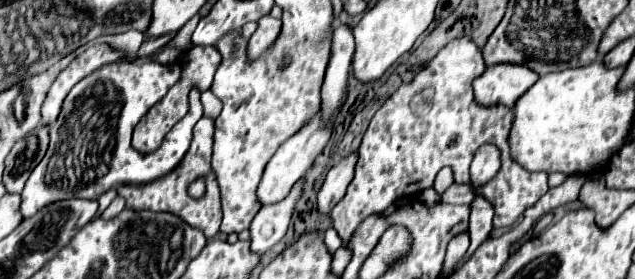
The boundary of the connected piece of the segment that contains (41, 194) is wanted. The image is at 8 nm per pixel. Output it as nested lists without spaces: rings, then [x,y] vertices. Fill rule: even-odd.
[[[151,59],[131,61],[131,63],[123,61],[123,63],[105,65],[105,67],[97,69],[95,73],[87,75],[83,81],[79,81],[65,97],[63,109],[61,109],[57,121],[51,125],[51,143],[49,143],[45,157],[33,169],[31,177],[25,183],[25,189],[21,193],[21,215],[33,217],[45,205],[61,201],[61,199],[73,199],[73,197],[99,199],[99,195],[105,193],[107,189],[115,187],[115,183],[149,183],[149,181],[155,181],[155,179],[171,173],[179,165],[179,161],[183,159],[183,155],[187,153],[187,149],[191,145],[193,127],[203,117],[201,103],[197,103],[197,99],[193,99],[191,123],[181,123],[181,133],[167,133],[161,147],[153,153],[145,155],[145,153],[131,149],[131,133],[133,133],[135,125],[139,123],[139,119],[161,99],[161,95],[167,95],[167,91],[181,79],[181,71],[183,71],[181,61],[175,61],[171,65],[159,65]]]

